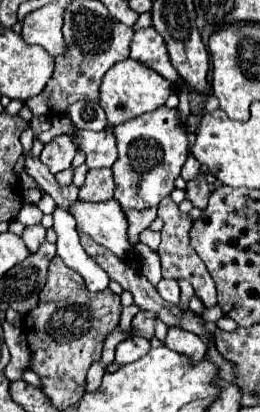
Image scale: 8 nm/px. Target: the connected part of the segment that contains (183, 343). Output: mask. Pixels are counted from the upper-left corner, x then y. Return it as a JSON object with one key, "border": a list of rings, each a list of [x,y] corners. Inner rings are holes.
{"border":[[[179,326],[169,328],[165,346],[179,352],[179,354],[185,354],[191,360],[191,364],[201,362],[203,356],[205,356],[205,350],[207,350],[207,346],[203,344],[203,340],[197,334],[187,332],[187,330],[179,328]]]}

